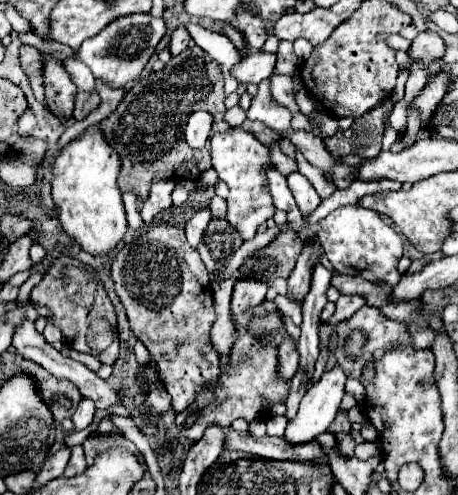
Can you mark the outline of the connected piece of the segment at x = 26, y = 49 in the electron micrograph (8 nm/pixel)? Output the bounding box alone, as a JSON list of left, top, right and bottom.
[20,45,44,103]

